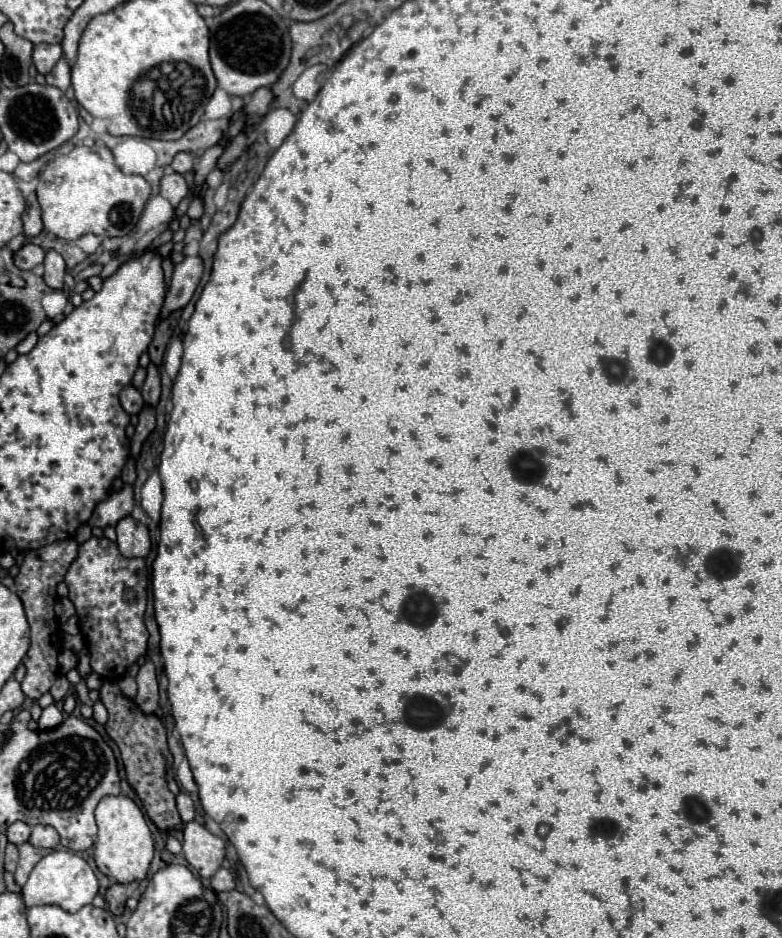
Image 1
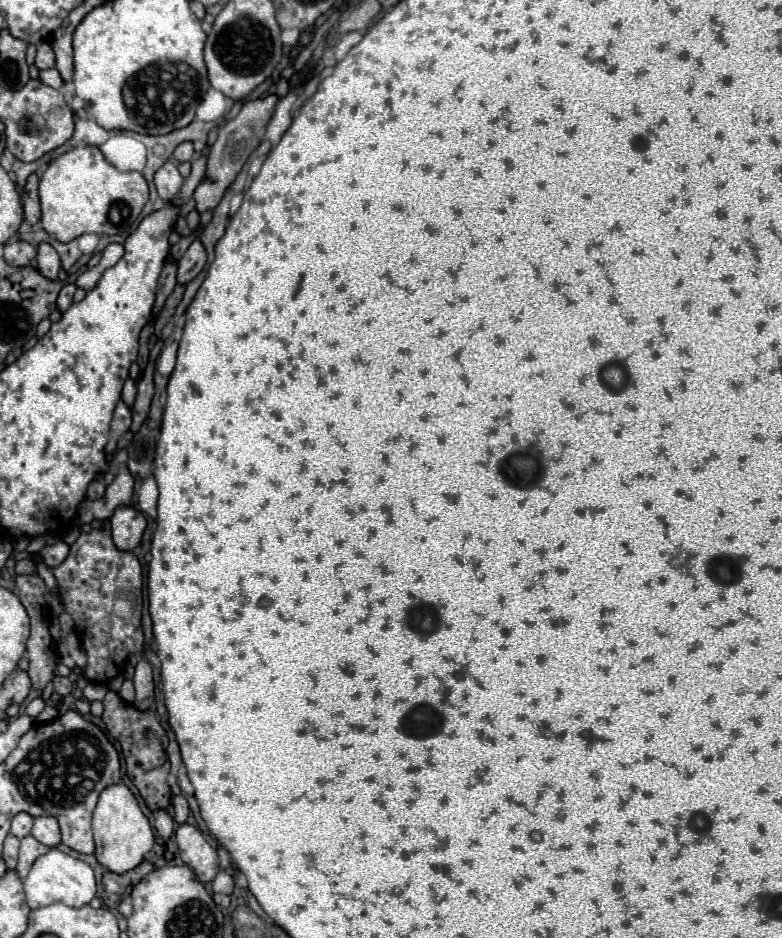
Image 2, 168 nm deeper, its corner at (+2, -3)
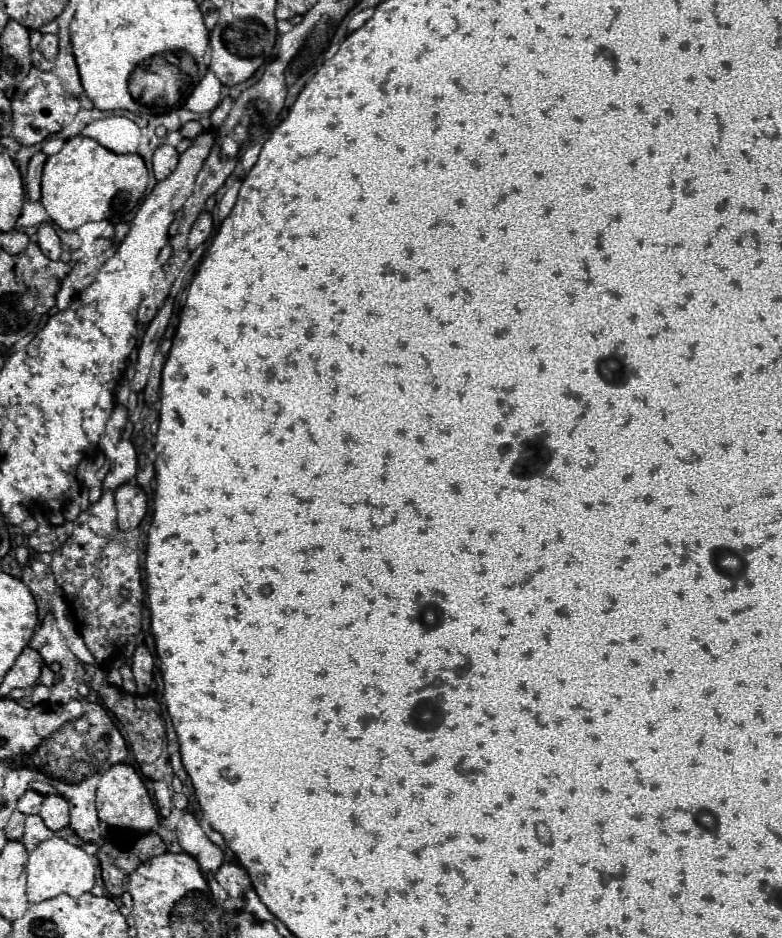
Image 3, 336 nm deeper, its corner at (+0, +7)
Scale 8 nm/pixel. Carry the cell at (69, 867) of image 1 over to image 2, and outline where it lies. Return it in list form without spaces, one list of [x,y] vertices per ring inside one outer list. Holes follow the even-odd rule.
[[[50,848],[44,856],[40,856],[30,874],[24,880],[24,892],[26,892],[26,902],[30,908],[40,908],[40,906],[48,906],[54,902],[62,902],[70,908],[82,908],[86,904],[90,904],[90,900],[96,896],[96,878],[92,868],[70,856],[60,852],[58,848]]]

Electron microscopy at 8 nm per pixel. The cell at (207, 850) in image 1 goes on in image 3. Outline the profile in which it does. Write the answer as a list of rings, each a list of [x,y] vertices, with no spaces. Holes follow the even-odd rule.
[[[184,814],[178,820],[176,834],[178,834],[178,842],[180,842],[182,850],[188,852],[190,856],[194,856],[202,870],[216,872],[222,866],[222,862],[224,862],[222,848],[218,848],[216,844],[210,842],[210,838],[204,834],[202,826],[194,820],[194,816]]]

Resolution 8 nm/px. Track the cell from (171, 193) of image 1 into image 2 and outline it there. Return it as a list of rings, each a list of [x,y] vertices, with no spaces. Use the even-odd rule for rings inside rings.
[[[168,160],[154,176],[154,184],[156,184],[158,196],[162,200],[166,200],[166,202],[170,202],[180,192],[182,182],[184,182],[184,178],[180,176],[178,166],[172,160]]]

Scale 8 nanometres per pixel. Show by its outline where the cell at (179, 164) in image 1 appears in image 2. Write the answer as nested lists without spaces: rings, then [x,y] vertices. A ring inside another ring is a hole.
[[[182,142],[182,144],[174,150],[172,158],[174,158],[176,164],[182,164],[182,162],[190,162],[190,160],[192,160],[192,154],[194,154],[192,144],[190,144],[190,142]]]

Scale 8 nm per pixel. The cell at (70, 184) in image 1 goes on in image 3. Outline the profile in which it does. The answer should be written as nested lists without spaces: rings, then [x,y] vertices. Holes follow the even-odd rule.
[[[78,134],[66,140],[64,148],[46,160],[42,178],[42,206],[60,228],[78,230],[90,220],[116,220],[116,214],[136,212],[146,190],[146,182],[148,172],[140,156],[114,154],[96,140]]]

